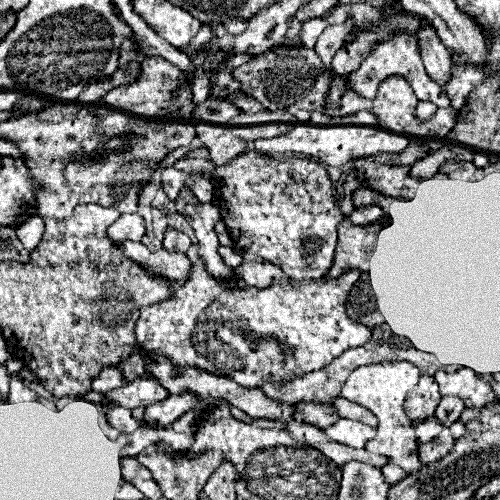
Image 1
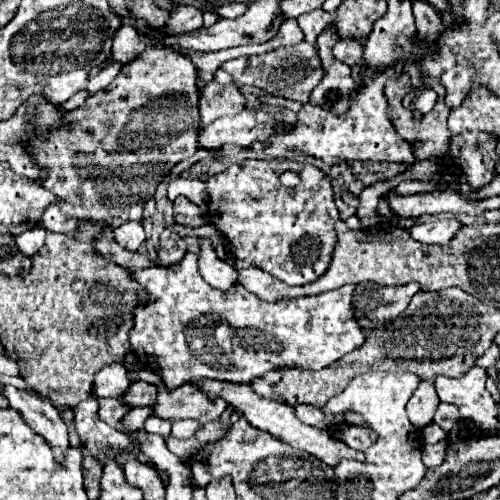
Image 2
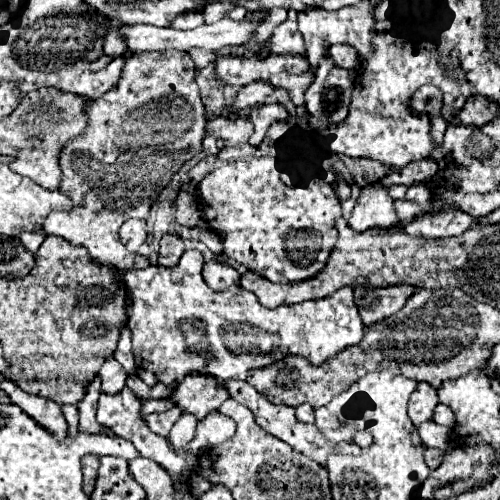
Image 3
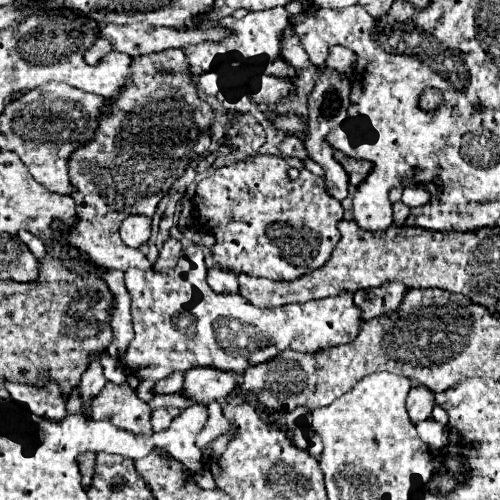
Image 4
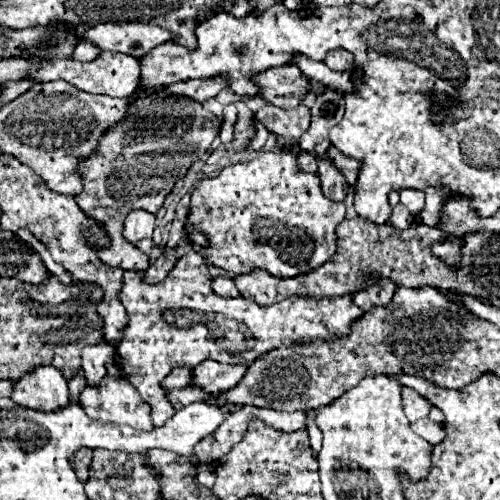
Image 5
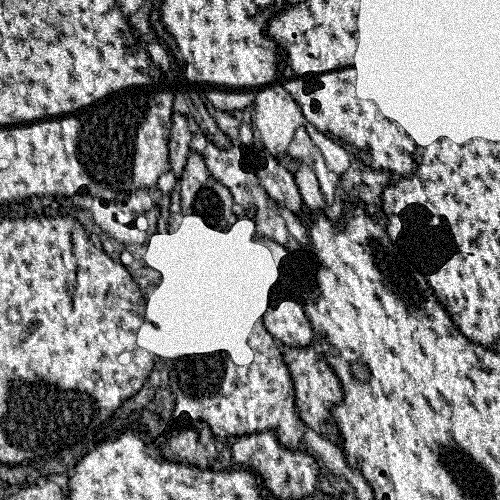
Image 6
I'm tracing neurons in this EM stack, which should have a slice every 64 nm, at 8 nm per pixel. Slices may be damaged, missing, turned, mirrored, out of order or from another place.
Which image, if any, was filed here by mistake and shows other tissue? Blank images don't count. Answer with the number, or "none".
6

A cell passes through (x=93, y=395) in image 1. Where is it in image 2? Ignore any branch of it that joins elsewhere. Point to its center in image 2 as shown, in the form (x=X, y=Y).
(x=141, y=394)

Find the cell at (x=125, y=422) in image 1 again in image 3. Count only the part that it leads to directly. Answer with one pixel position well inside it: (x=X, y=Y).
(x=149, y=407)

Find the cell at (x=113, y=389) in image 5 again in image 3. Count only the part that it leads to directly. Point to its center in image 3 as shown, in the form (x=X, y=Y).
(x=122, y=413)

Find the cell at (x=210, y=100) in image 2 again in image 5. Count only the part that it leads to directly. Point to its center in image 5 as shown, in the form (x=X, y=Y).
(x=284, y=87)

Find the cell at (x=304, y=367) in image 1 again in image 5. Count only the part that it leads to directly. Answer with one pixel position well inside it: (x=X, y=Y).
(x=177, y=324)

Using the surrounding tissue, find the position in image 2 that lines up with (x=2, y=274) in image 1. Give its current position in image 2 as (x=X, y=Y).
(x=1, y=283)

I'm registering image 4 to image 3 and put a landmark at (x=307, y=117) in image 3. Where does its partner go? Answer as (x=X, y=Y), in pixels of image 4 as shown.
(x=307, y=117)

